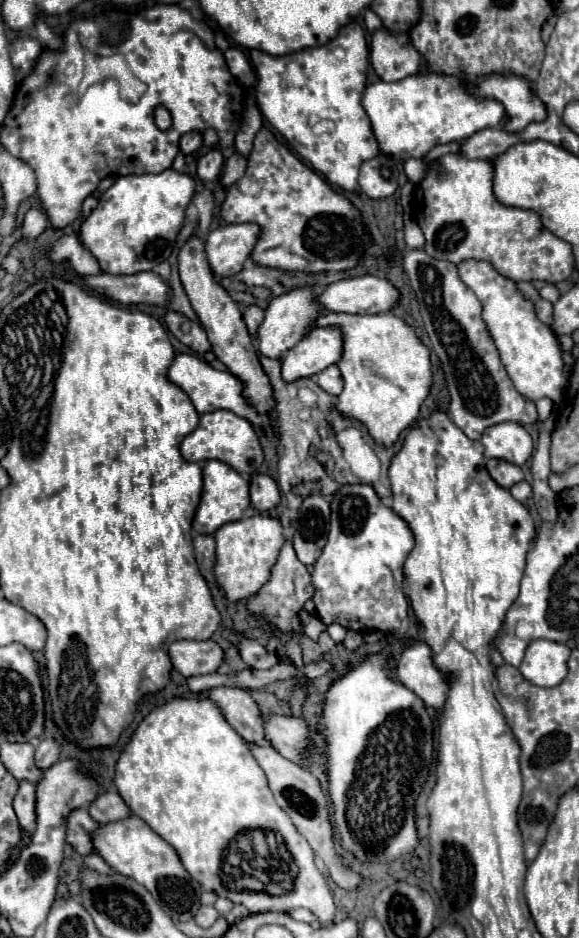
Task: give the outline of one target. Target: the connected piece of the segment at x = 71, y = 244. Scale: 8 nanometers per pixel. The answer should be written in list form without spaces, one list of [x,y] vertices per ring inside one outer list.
[[[64,235],[56,241],[52,253],[52,261],[68,261],[72,269],[80,275],[98,275],[102,273],[96,257],[82,245],[82,241],[76,235]]]

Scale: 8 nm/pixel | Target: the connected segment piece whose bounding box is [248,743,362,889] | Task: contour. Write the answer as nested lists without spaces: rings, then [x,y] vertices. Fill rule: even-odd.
[[[248,743],[250,753],[254,755],[254,759],[258,761],[258,765],[262,767],[262,771],[268,777],[268,787],[276,799],[276,803],[284,809],[284,813],[292,819],[292,823],[296,825],[296,829],[306,837],[306,841],[310,843],[310,847],[314,849],[316,855],[320,855],[326,863],[326,869],[330,873],[330,877],[334,879],[334,883],[342,889],[354,889],[362,883],[362,877],[356,875],[354,871],[342,867],[336,851],[334,851],[334,829],[330,823],[330,811],[328,811],[328,801],[324,791],[320,789],[320,783],[314,775],[310,775],[308,771],[304,771],[300,765],[286,761],[276,749],[272,747],[262,747],[262,745],[254,745]]]

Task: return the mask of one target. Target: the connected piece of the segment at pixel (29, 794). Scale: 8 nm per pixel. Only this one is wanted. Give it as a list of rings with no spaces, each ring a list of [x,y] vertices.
[[[28,781],[20,783],[18,795],[14,799],[14,811],[18,815],[20,827],[30,835],[36,829],[36,787]]]

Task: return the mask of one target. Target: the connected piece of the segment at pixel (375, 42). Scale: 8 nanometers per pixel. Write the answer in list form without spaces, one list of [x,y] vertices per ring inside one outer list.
[[[386,29],[372,35],[370,63],[382,81],[400,81],[424,69],[424,59],[412,47],[408,35],[392,35]]]

